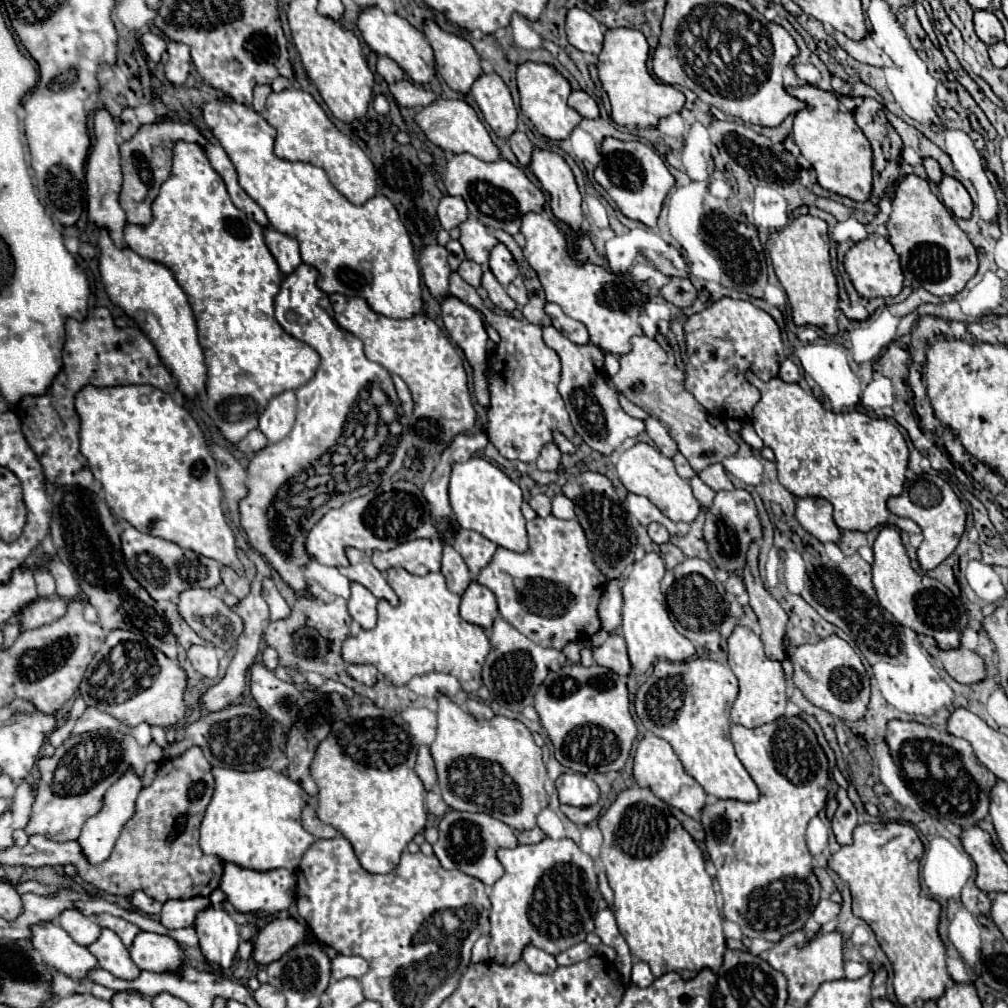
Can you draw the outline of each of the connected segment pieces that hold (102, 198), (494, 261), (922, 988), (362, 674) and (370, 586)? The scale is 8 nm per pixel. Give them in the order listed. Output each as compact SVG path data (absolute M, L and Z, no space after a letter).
M98 107L94 113L94 133L96 133L96 145L90 151L86 163L86 200L88 217L98 225L106 227L110 231L112 241L118 247L126 247L124 243L124 225L126 225L126 213L118 203L118 193L122 187L122 171L120 171L120 155L118 155L118 127L112 115L104 109Z
M502 243L494 245L494 249L490 251L488 267L504 287L508 287L518 275L518 267L514 267L514 257L510 255L510 251L506 251L506 247L502 247Z
M866 823L854 829L854 843L828 859L828 867L850 887L852 913L866 921L894 967L894 991L900 1005L918 999L936 1001L952 979L946 971L946 951L938 935L940 905L920 895L918 869L924 847L918 833L902 823Z
M346 665L346 671L358 683L364 683L364 685L374 685L376 683L376 673L378 673L376 667L370 667L370 665Z
M348 547L346 549L346 557L350 561L350 567L342 567L340 573L346 575L350 581L356 581L360 585L364 585L374 597L378 599L386 599L392 605L398 605L398 597L392 591L392 587L386 583L384 575L370 563L370 557L366 557L362 551Z

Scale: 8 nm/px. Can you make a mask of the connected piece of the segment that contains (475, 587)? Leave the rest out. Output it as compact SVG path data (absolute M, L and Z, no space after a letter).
M472 583L466 589L466 593L462 595L460 615L464 621L468 621L472 625L490 629L494 619L498 617L498 605L496 605L494 593L478 583Z

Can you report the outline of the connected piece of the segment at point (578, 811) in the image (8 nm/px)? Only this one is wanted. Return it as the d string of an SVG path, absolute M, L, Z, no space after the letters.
M596 803L596 805L590 805L590 807L572 807L572 805L560 805L562 813L576 825L588 825L592 821L596 821L600 817L600 811L602 807Z

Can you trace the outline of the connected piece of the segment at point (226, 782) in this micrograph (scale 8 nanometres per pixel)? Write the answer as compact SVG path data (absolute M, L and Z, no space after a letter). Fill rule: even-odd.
M214 767L212 775L216 789L200 825L202 851L252 871L296 869L304 851L314 843L314 837L300 823L304 809L302 787L272 769L244 773Z

